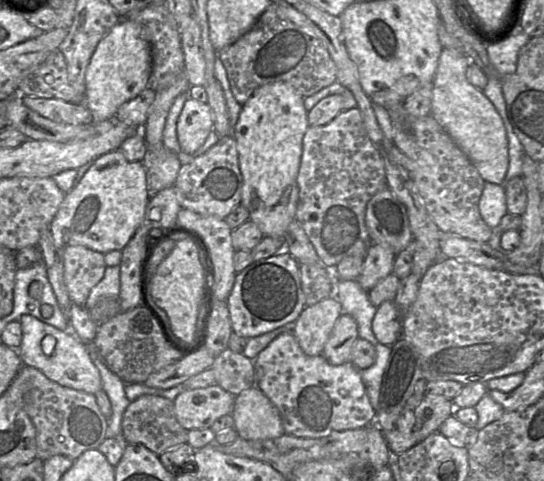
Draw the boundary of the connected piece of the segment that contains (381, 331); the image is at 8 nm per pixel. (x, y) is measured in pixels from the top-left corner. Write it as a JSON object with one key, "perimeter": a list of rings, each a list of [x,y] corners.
{"perimeter":[[[385,301],[378,308],[372,321],[377,340],[392,346],[402,335],[403,313],[394,301]]]}

